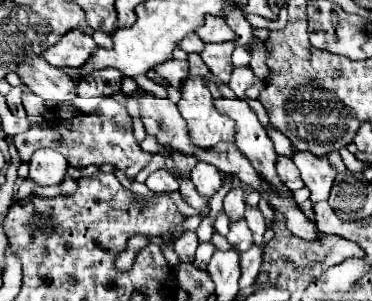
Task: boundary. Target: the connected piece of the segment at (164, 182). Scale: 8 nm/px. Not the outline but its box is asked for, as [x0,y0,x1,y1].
[146,169,178,193]

